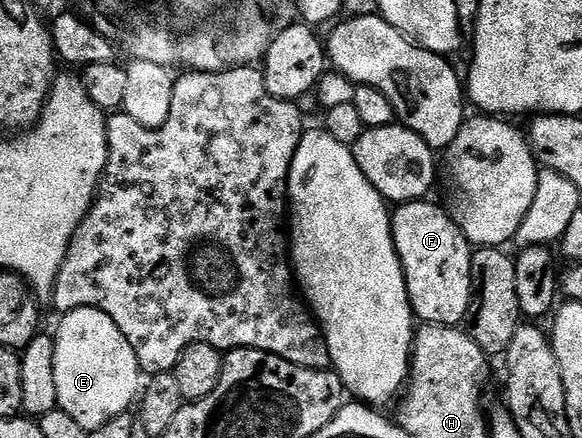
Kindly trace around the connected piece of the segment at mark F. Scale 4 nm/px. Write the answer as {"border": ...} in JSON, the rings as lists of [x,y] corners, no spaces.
{"border":[[[429,198],[412,200],[392,209],[393,241],[407,282],[414,317],[426,324],[457,326],[468,317],[469,299],[473,297],[473,252],[469,239],[461,233],[448,211],[431,201]]]}

